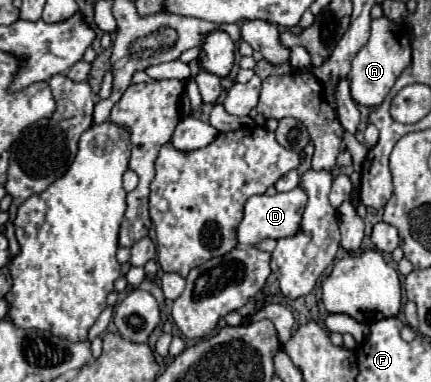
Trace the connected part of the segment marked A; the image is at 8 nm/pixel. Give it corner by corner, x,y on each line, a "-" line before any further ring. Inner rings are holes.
382,16
372,20
372,34
368,44
356,54
352,60
350,70
350,94
356,104
362,106
380,106
382,100
388,96
390,88
394,86
396,78
402,74
406,66
410,66
412,60
412,48
410,48
410,36
406,30
402,30
396,22

